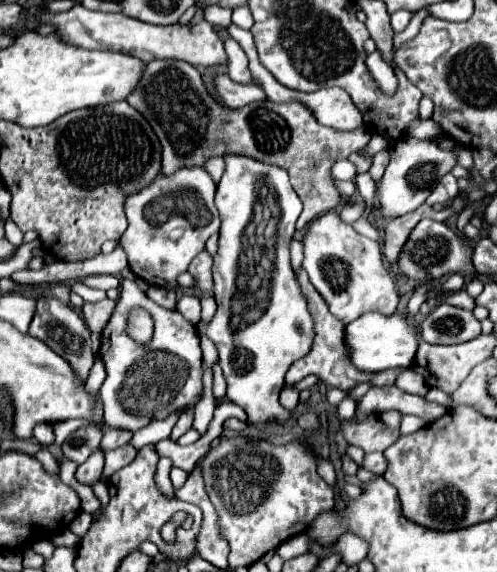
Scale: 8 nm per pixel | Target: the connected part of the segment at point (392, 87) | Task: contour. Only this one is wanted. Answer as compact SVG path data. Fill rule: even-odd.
M375 50L375 52L369 54L367 66L369 66L373 78L377 78L379 86L381 86L387 94L393 94L393 92L397 90L397 80L395 80L395 74L393 74L393 66L383 60L383 54L381 54L379 50Z

